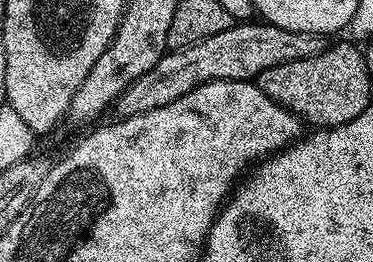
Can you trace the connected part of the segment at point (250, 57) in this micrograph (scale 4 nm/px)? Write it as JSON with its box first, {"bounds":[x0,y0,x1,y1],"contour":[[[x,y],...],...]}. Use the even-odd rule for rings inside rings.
{"bounds":[115,22,330,118],"contour":[[[234,22],[220,34],[211,34],[211,38],[166,51],[159,62],[151,66],[151,70],[132,80],[127,90],[123,90],[116,102],[115,112],[121,118],[143,114],[147,110],[167,106],[167,102],[175,102],[175,98],[183,98],[183,94],[191,94],[191,90],[216,80],[253,82],[259,74],[263,74],[263,70],[271,70],[271,66],[283,66],[287,62],[299,62],[299,58],[313,58],[315,54],[327,50],[330,43],[329,36],[283,30],[264,22]]]}

